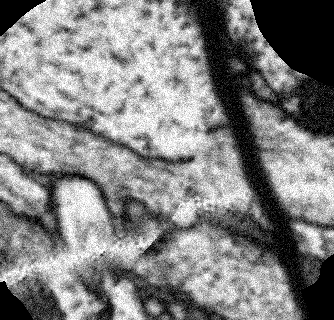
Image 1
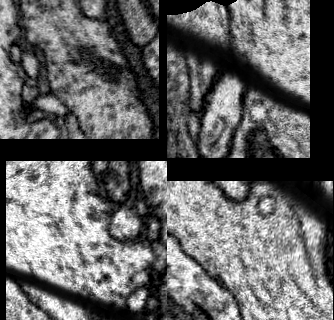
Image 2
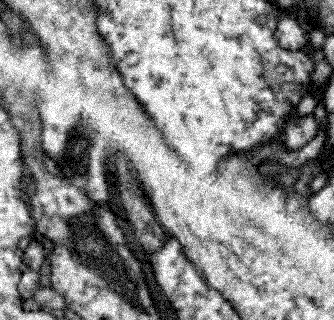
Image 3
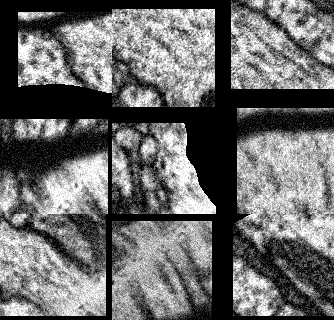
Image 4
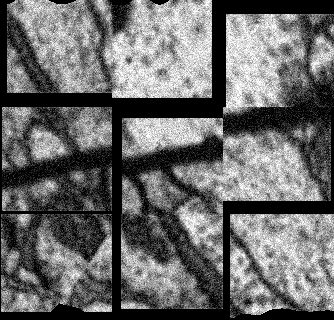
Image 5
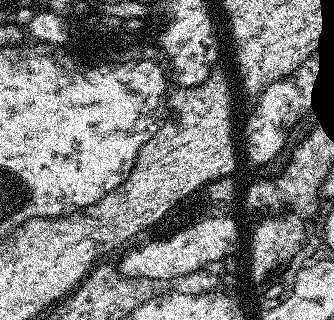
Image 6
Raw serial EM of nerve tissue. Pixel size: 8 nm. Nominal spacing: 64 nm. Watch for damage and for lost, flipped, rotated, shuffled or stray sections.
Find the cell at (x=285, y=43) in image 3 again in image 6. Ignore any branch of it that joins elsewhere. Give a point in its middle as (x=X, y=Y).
(x=49, y=26)

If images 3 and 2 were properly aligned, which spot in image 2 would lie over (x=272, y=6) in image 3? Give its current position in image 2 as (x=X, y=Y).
(x=106, y=203)

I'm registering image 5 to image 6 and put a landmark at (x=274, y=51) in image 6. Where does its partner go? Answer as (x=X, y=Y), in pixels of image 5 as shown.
(x=290, y=259)

